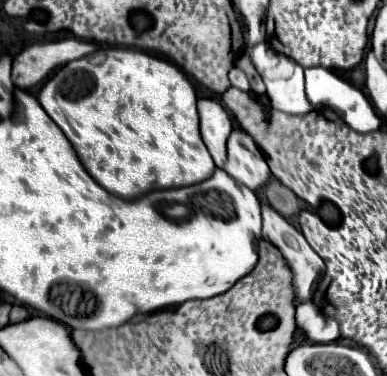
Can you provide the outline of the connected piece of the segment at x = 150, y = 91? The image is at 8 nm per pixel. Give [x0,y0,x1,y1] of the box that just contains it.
[38,47,214,199]

